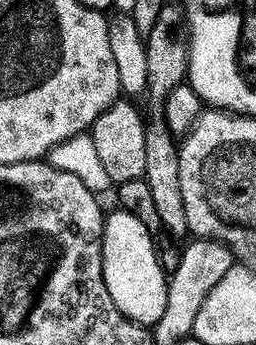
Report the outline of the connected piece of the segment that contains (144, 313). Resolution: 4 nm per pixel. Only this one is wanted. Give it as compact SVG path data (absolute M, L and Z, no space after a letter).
M117 209L104 219L104 235L102 236L102 276L106 280L106 292L110 292L110 300L131 322L149 328L156 325L166 309L168 280L162 258L156 255L157 243L152 233L130 212Z

